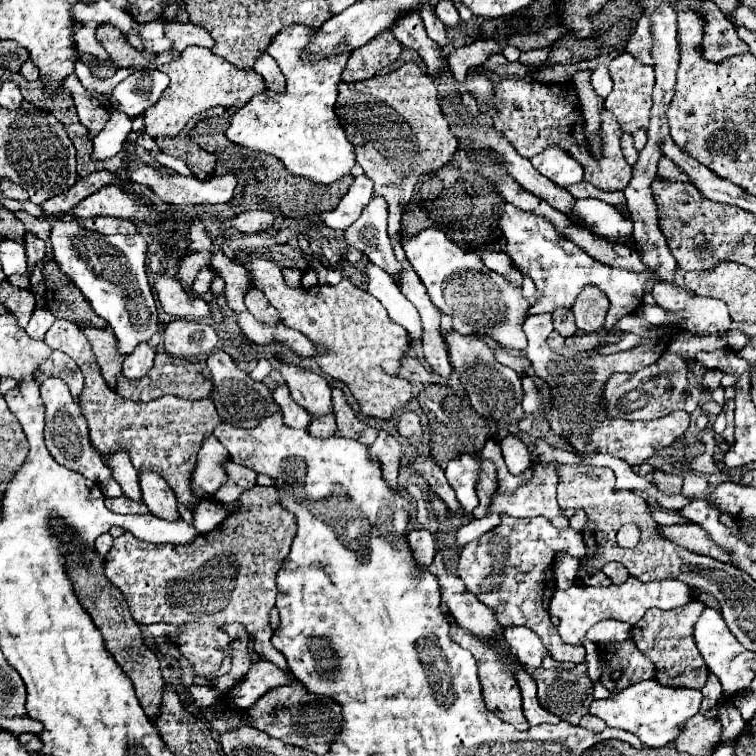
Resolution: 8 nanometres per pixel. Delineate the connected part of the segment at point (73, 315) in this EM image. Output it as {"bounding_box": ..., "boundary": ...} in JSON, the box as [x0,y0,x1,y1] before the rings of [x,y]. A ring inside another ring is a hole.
{"bounding_box":[43,260,107,330],"boundary":[[[47,260],[43,268],[43,276],[45,276],[45,296],[43,298],[55,318],[67,318],[71,322],[89,324],[99,330],[107,328],[105,320],[101,320],[93,312],[93,308],[89,308],[89,302],[85,300],[85,296],[77,288],[73,288],[69,278],[63,276],[63,272],[57,268],[53,260]]]}

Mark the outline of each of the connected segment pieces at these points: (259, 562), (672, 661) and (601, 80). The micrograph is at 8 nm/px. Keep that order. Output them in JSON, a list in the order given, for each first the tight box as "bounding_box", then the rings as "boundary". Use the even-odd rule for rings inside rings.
[{"bounding_box":[105,486,297,670],"boundary":[[[253,486],[239,496],[241,510],[215,530],[199,534],[191,544],[153,544],[125,532],[113,540],[105,556],[105,576],[123,592],[139,624],[155,622],[241,622],[255,638],[255,652],[289,670],[287,660],[271,644],[269,612],[275,606],[275,576],[285,562],[297,524],[293,512],[281,508],[275,486]]]},{"bounding_box":[631,600,707,688],"boundary":[[[691,600],[691,604],[667,612],[659,608],[649,608],[645,612],[645,618],[633,626],[631,638],[635,640],[637,648],[655,664],[657,680],[661,684],[687,686],[687,688],[705,686],[707,682],[705,660],[701,660],[701,654],[697,652],[697,644],[693,640],[693,624],[697,624],[703,610],[705,610],[705,602],[701,600]]]},{"bounding_box":[591,64,611,98],"boundary":[[[599,64],[595,68],[591,68],[591,84],[595,88],[595,92],[601,96],[601,98],[607,98],[609,92],[611,92],[611,78],[609,78],[609,72],[607,72],[607,66],[605,64]]]}]

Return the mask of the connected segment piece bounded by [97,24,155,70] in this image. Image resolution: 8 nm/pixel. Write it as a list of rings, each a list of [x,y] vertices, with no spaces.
[[[109,24],[99,26],[97,28],[97,40],[107,50],[111,62],[117,68],[133,66],[133,68],[141,70],[141,68],[147,68],[155,60],[155,54],[151,54],[147,50],[133,48],[129,44],[129,40],[123,36],[123,32],[119,28],[115,28],[115,26],[109,26]]]

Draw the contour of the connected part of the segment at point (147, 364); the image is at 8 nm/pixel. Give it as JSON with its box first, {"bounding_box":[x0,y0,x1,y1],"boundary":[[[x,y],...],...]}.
{"bounding_box":[123,342,157,378],"boundary":[[[149,342],[137,344],[137,348],[123,362],[123,374],[127,378],[141,378],[141,376],[145,376],[151,370],[151,366],[153,366],[155,354],[157,354],[157,348],[151,346]]]}

